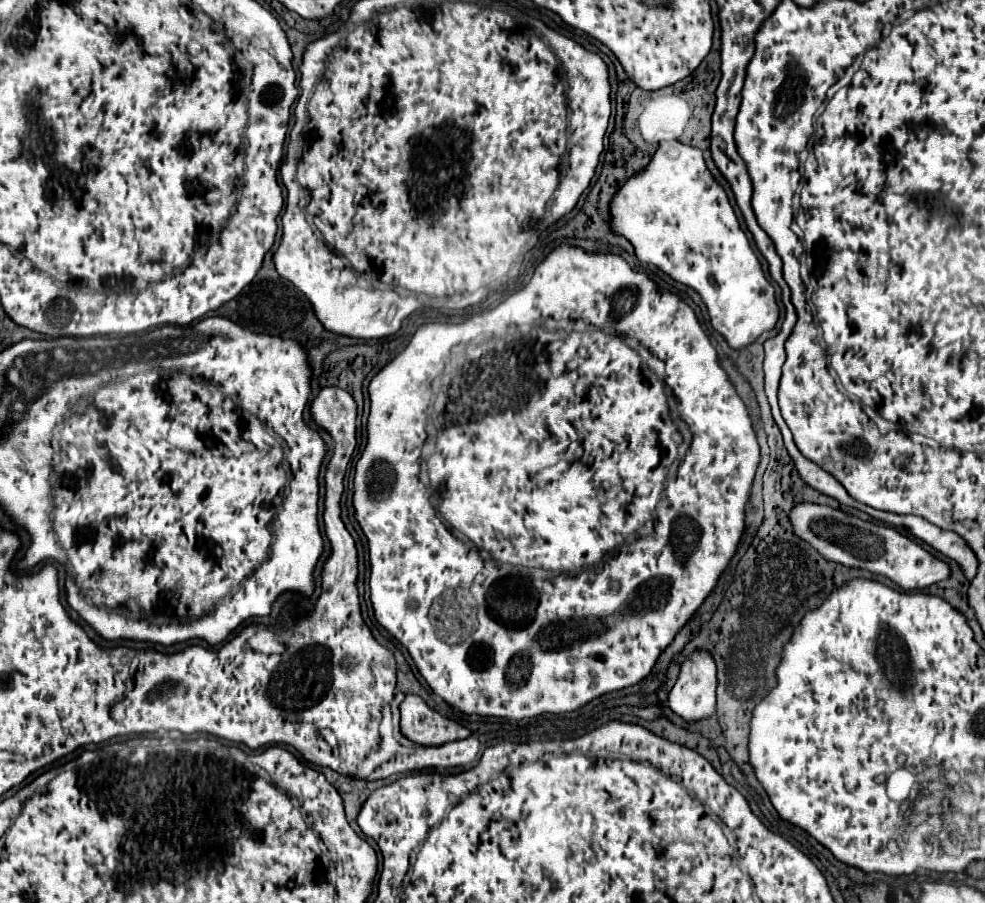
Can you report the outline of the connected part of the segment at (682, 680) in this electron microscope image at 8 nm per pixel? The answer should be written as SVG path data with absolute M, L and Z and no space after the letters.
M697 650L681 664L681 674L669 692L667 706L689 724L705 720L715 714L715 686L715 662L709 652Z

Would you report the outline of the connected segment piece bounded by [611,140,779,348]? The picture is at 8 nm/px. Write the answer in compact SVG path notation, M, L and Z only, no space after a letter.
M675 140L661 142L649 166L643 172L631 176L613 196L611 226L617 234L625 236L635 246L635 254L641 262L655 264L673 280L687 284L701 294L711 316L711 326L719 334L723 334L731 348L749 346L765 330L771 330L775 326L779 318L775 290L767 282L745 232L739 228L739 220L727 200L725 190L711 178L711 172L707 170L703 152L699 148L691 148Z

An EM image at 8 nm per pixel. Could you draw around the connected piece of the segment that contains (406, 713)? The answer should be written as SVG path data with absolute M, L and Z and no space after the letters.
M407 694L401 702L401 734L421 746L441 746L463 740L471 732L461 724L431 710L419 696Z

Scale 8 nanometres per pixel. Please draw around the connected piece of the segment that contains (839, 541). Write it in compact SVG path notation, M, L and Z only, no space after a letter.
M815 502L795 504L789 512L789 524L793 536L807 542L827 560L883 574L891 578L895 584L899 584L903 590L921 590L951 576L951 568L947 562L935 558L931 552L921 548L915 540L899 534L895 528L885 524L863 522L857 516L845 514L825 504L815 504Z

